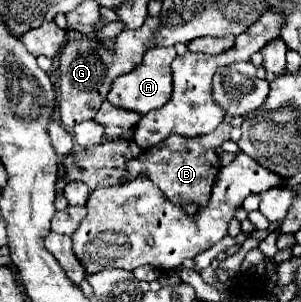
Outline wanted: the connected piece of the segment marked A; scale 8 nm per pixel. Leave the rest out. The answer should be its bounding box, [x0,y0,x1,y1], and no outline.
[106,46,176,116]

